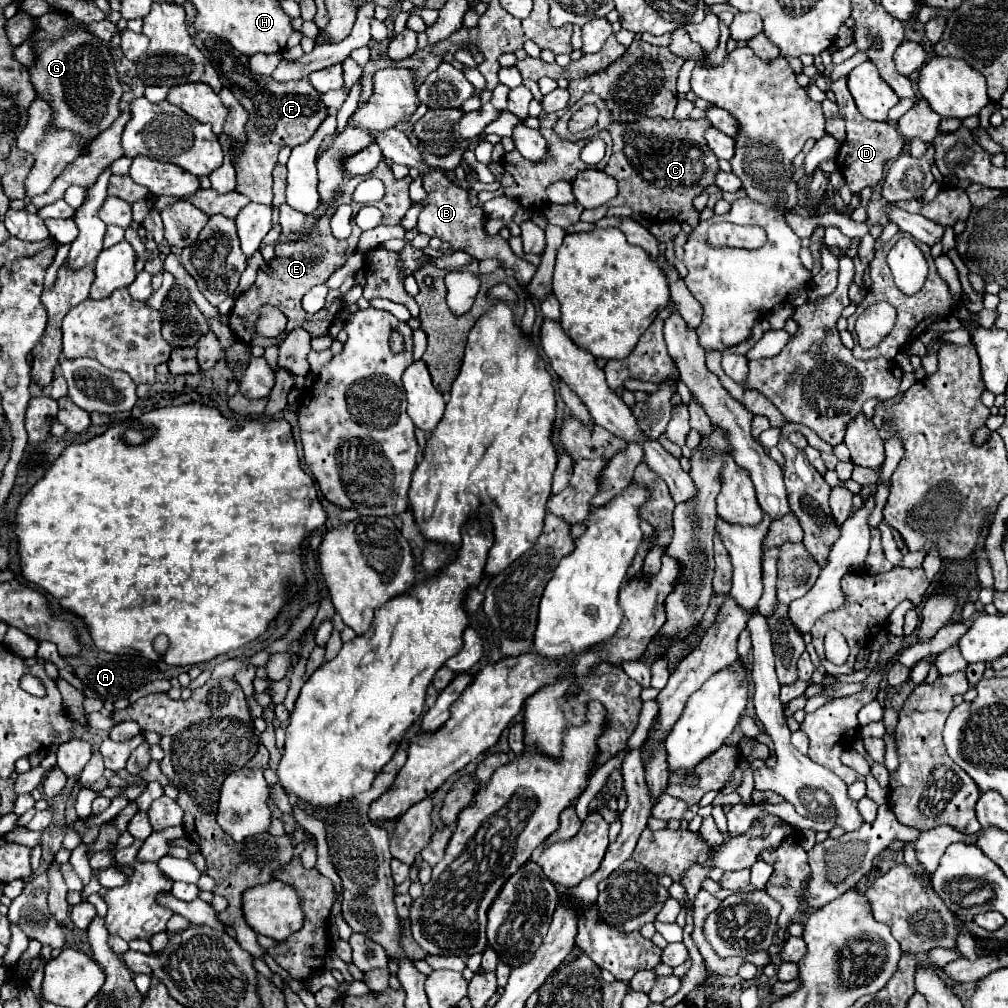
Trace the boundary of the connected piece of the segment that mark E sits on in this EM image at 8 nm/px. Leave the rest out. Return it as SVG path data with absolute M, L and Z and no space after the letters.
M346 180L346 182L342 184L342 192L344 192L344 194L340 194L340 196L328 206L324 218L318 220L318 224L308 232L310 238L302 238L302 240L296 240L296 242L286 242L286 244L278 244L278 246L276 246L276 258L270 262L274 274L268 276L268 274L264 274L262 270L258 270L256 282L252 284L252 288L250 288L248 292L244 292L244 294L238 296L234 308L232 308L232 312L230 312L230 326L232 326L232 330L238 330L238 332L234 332L234 336L236 336L238 340L242 340L242 342L246 342L246 344L258 344L258 346L278 346L280 338L262 338L260 334L254 334L254 324L256 324L256 320L258 320L258 310L260 310L262 306L266 306L266 304L270 304L270 306L282 310L282 314L286 314L288 326L286 326L284 334L288 334L288 332L294 330L294 328L304 328L306 332L310 332L312 338L324 336L324 334L328 332L328 326L334 322L336 312L344 308L344 306L342 306L342 294L330 290L328 296L326 296L326 306L324 306L324 310L320 310L318 314L308 314L306 310L302 310L302 298L304 298L304 294L306 294L310 288L314 288L314 286L318 286L318 284L326 284L328 278L334 274L334 268L344 266L344 262L346 262L346 258L348 258L344 252L354 252L354 250L356 250L356 238L358 238L358 234L360 234L358 228L354 226L352 236L350 236L348 240L338 240L338 238L332 236L330 218L332 218L334 210L336 210L340 204L350 204L352 210L354 210L354 214L362 208L362 204L356 204L356 202L352 200L352 194L354 194L354 190L356 190L356 186L358 186L360 182L364 182L364 180Z

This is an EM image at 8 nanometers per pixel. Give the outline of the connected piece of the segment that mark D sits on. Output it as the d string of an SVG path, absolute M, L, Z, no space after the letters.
M846 78L834 80L830 84L830 90L836 94L836 104L838 104L840 112L846 116L846 142L838 150L836 164L838 164L840 172L844 174L846 184L850 186L850 190L854 194L858 194L864 186L874 186L882 180L886 164L900 154L900 150L904 146L904 138L898 134L898 130L892 124L874 122L874 120L868 120L860 114L860 110L854 104L852 94L848 92Z

